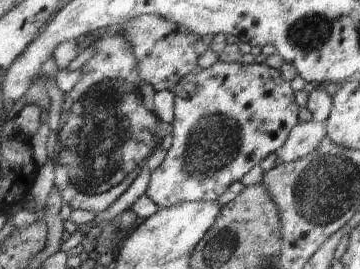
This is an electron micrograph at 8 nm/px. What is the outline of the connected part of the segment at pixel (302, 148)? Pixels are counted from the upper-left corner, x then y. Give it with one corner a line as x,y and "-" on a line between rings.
300,122
294,127
284,147
276,153
280,162
294,163
316,151
327,131
323,122

